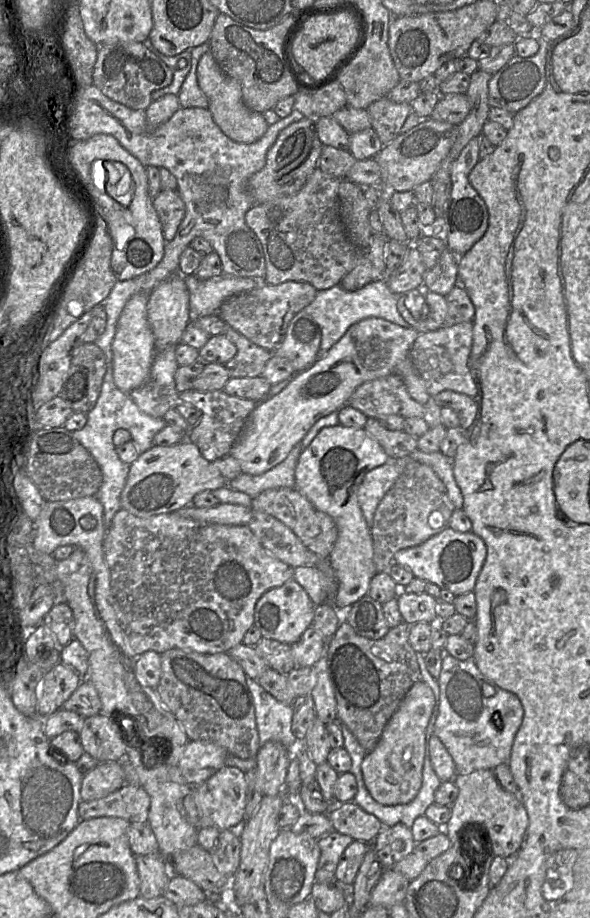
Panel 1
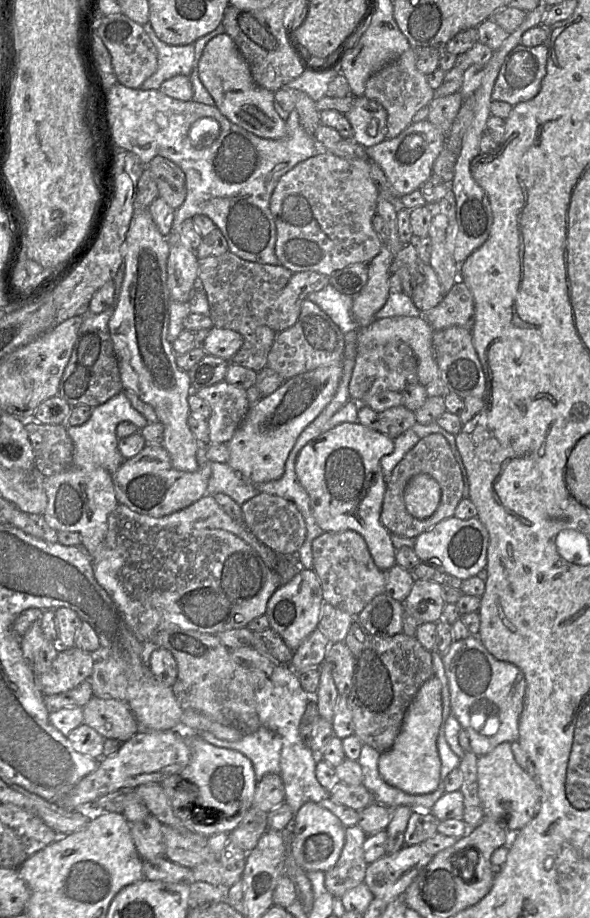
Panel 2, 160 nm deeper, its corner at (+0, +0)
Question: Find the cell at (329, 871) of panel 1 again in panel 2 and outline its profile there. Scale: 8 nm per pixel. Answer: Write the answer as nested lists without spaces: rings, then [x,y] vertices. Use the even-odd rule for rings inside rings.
[[[357,825],[345,828],[345,843],[336,864],[325,873],[325,886],[335,899],[362,884],[368,867],[363,844],[367,838]]]

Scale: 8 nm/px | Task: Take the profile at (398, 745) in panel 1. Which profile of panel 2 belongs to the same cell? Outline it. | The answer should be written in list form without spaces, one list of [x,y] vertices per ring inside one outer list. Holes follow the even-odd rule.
[[[434,676],[422,685],[411,702],[391,749],[381,753],[379,757],[378,771],[388,785],[411,795],[425,795],[436,789],[440,775],[437,739],[442,711],[442,686]]]

